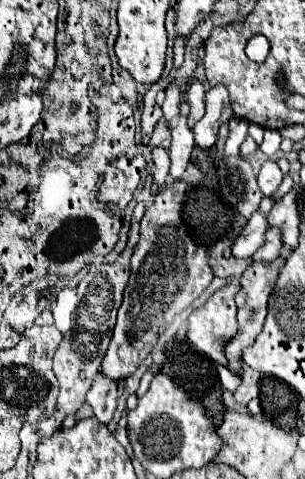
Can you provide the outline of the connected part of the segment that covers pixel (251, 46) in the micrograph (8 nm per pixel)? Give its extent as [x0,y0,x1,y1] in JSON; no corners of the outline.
[246,37,270,63]

